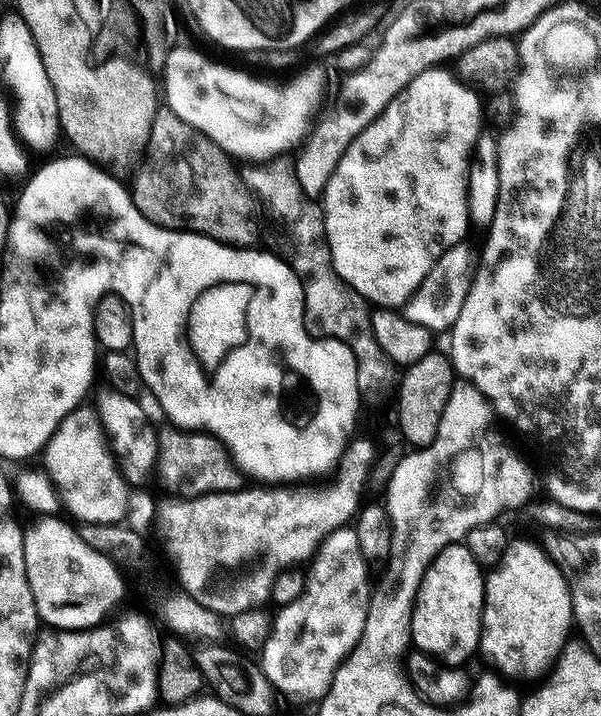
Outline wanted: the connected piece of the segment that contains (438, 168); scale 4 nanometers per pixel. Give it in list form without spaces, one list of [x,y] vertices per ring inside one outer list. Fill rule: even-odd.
[[[437,66],[424,71],[416,78],[414,78],[400,93],[397,94],[394,99],[385,106],[379,117],[376,120],[370,122],[368,126],[357,137],[354,138],[349,144],[349,148],[342,154],[341,161],[338,162],[337,168],[333,172],[333,176],[330,177],[328,184],[325,186],[322,193],[322,207],[324,209],[324,225],[326,226],[326,238],[328,239],[328,245],[330,246],[330,254],[332,255],[332,261],[334,262],[334,270],[338,270],[338,274],[344,281],[346,281],[354,290],[358,290],[358,294],[362,294],[364,299],[368,301],[369,305],[379,306],[380,308],[391,308],[393,310],[399,309],[403,306],[409,298],[414,294],[416,288],[423,279],[430,274],[431,267],[434,266],[439,260],[439,256],[444,252],[450,250],[455,244],[461,243],[465,239],[464,235],[470,232],[470,225],[468,223],[468,166],[474,156],[474,149],[476,146],[476,139],[480,136],[482,131],[482,100],[479,95],[469,85],[461,82],[451,71],[443,72],[443,67]]]

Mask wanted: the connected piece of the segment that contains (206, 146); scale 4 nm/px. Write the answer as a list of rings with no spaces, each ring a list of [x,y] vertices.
[[[167,106],[161,107],[159,111],[157,111],[154,122],[150,126],[150,138],[148,139],[146,158],[141,160],[138,167],[135,169],[134,177],[136,176],[136,181],[134,181],[133,184],[130,184],[132,201],[134,202],[136,209],[139,210],[147,220],[154,222],[163,228],[173,228],[176,232],[196,232],[200,236],[205,236],[206,238],[216,241],[217,244],[229,244],[231,248],[251,248],[257,243],[255,241],[256,235],[260,232],[260,224],[256,221],[258,200],[252,189],[246,186],[241,169],[239,167],[236,169],[232,164],[235,164],[233,157],[229,156],[228,153],[223,152],[209,136],[202,134],[194,126],[182,122],[182,118],[178,118],[178,114],[171,112]]]

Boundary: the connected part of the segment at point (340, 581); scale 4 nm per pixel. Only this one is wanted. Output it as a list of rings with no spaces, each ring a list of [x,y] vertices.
[[[353,527],[332,531],[320,543],[305,571],[300,595],[283,605],[273,617],[272,629],[260,649],[260,665],[277,693],[300,700],[323,699],[336,669],[365,629],[370,580]]]

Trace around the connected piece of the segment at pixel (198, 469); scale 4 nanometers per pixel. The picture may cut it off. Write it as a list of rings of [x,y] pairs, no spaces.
[[[175,426],[160,428],[160,449],[156,455],[155,471],[169,488],[169,493],[180,498],[207,496],[209,492],[238,492],[246,480],[227,448],[214,436],[199,430],[181,430]]]

